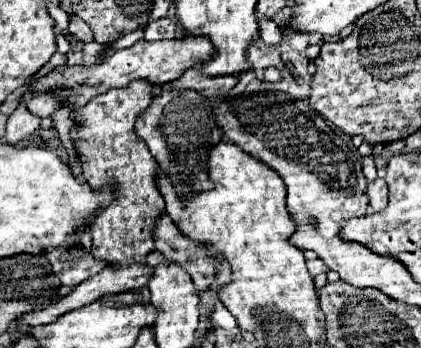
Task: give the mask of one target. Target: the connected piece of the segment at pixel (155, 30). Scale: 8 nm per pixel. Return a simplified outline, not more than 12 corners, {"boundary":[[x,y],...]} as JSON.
{"boundary":[[172,19],[150,21],[144,29],[146,41],[174,37]]}

